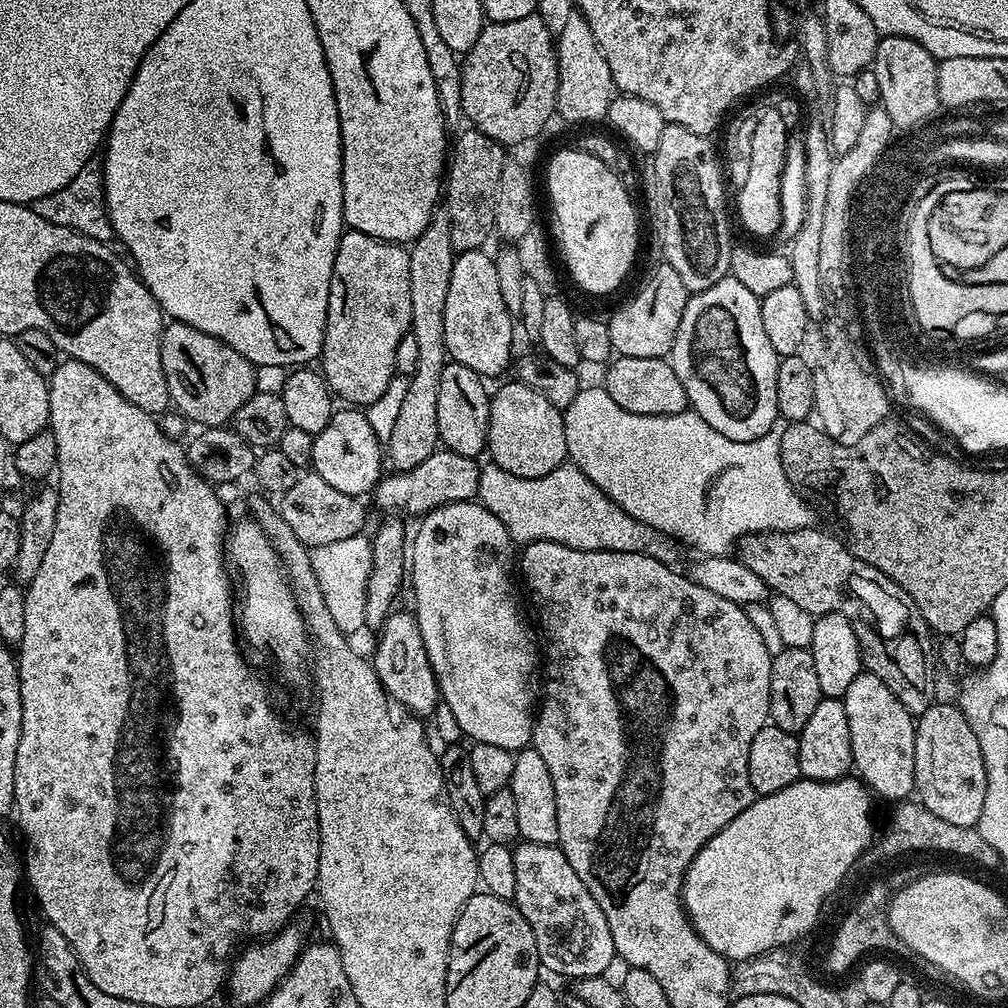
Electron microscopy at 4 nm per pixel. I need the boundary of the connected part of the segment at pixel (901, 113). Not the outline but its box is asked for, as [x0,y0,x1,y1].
[871,36,938,124]

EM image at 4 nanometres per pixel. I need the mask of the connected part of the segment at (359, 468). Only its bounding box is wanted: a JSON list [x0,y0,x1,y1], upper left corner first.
[311,406,382,498]

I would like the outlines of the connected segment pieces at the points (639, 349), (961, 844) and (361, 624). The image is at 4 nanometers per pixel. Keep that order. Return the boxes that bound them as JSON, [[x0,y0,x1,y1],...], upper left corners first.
[[607,262,689,358],[875,802,1001,868],[311,534,372,638]]

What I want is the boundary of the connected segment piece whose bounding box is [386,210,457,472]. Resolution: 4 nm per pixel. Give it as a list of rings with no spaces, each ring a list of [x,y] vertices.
[[[440,210],[422,230],[422,234],[411,241],[410,251],[410,335],[418,342],[418,370],[408,381],[406,399],[394,425],[394,431],[386,442],[386,460],[397,472],[409,472],[414,466],[422,466],[430,454],[438,450],[438,382],[442,382],[442,370],[449,363],[446,346],[446,294],[450,291],[450,274],[457,253],[452,250],[452,227],[447,211]]]

